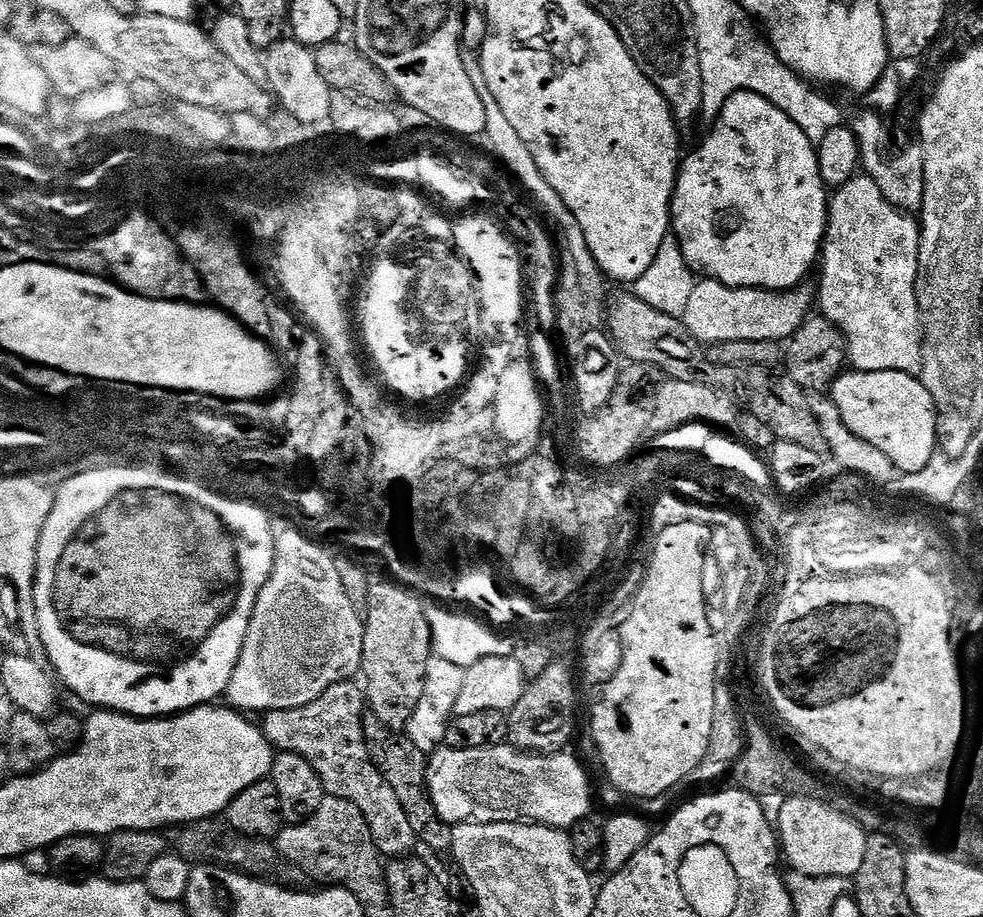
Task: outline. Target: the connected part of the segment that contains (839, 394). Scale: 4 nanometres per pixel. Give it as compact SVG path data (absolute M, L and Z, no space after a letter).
M848 370L832 383L830 397L849 430L884 451L901 473L923 473L937 455L936 407L919 378L905 372Z

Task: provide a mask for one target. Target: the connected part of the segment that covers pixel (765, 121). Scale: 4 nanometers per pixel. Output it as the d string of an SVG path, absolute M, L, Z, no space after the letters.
M741 91L733 94L722 106L720 116L711 125L712 133L697 146L696 152L683 157L680 175L676 178L676 189L672 195L671 235L676 236L685 262L696 274L703 274L709 280L717 280L731 288L764 288L768 292L787 292L790 288L799 288L805 283L808 271L815 269L821 255L821 244L824 243L824 232L827 230L828 204L830 192L824 183L818 158L817 145L812 143L798 123L791 120L782 110L758 93Z

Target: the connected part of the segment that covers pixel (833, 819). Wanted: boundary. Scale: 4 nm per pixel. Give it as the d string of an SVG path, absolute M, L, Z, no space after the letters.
M790 796L782 803L782 814L779 815L775 826L778 833L778 844L782 849L782 856L788 859L788 868L793 872L801 872L814 878L827 876L846 876L855 878L858 870L862 870L862 858L866 855L866 842L869 833L852 817L842 814L831 804L815 800L809 796Z

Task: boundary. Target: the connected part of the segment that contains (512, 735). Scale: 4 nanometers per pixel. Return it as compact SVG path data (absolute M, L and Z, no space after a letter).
M561 662L552 663L525 687L522 698L506 713L508 717L507 743L522 752L560 754L578 732L578 680Z

